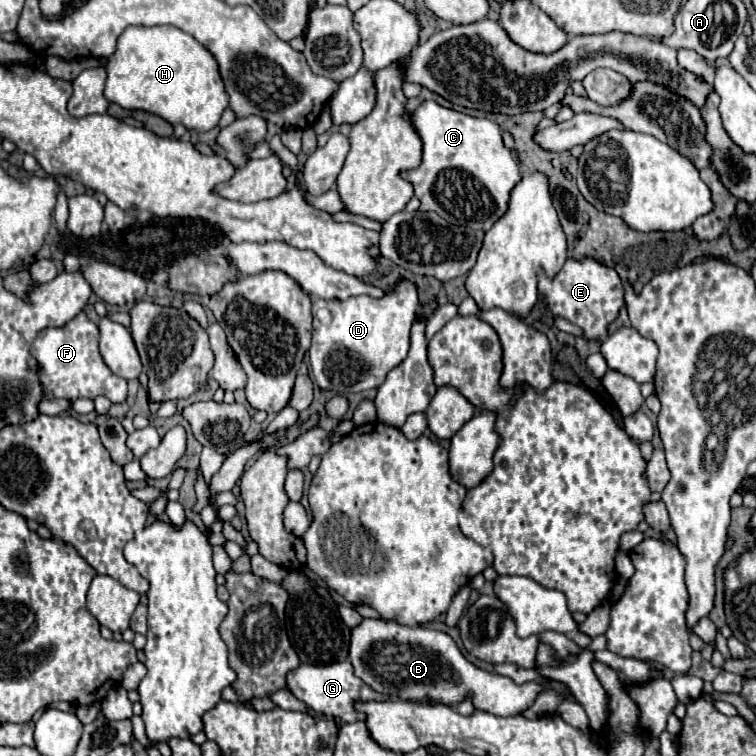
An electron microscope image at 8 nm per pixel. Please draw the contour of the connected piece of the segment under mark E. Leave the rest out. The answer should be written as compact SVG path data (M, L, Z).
M590 257L566 259L564 267L554 277L548 277L540 269L538 293L540 293L540 299L548 303L550 311L556 317L564 317L570 323L578 325L586 341L598 341L598 343L608 339L608 327L624 307L624 289L618 273L608 265L598 263L596 259L590 259Z

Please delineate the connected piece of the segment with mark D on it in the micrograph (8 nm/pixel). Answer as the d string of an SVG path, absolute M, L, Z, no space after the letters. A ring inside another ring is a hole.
M406 279L382 299L368 295L348 297L344 301L316 299L312 307L312 347L308 357L318 387L338 395L376 389L386 373L408 355L410 329L418 307L416 285Z

